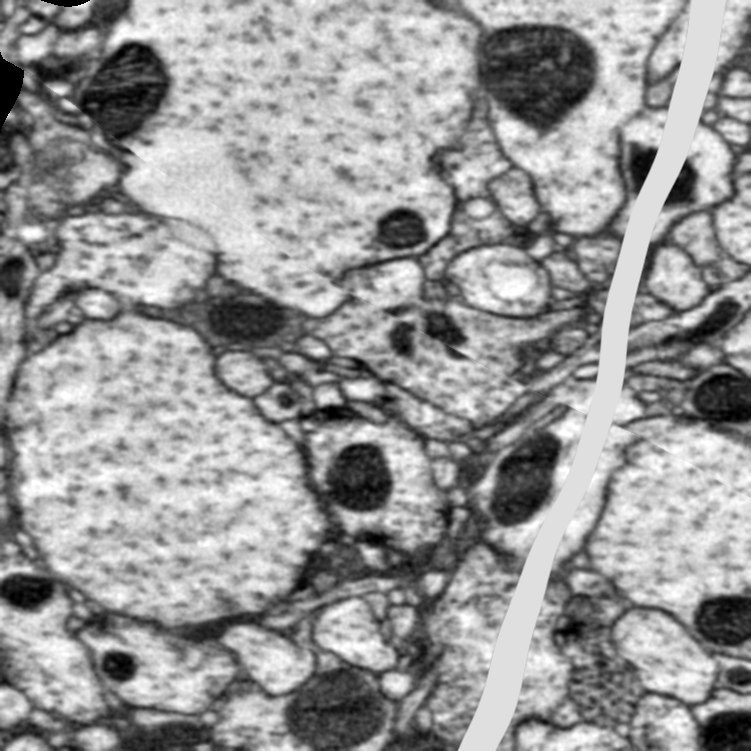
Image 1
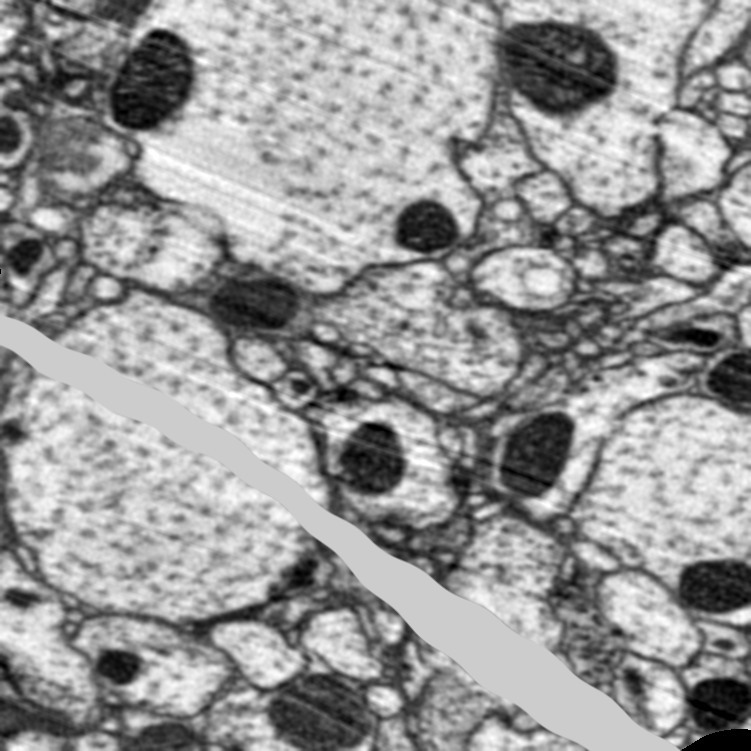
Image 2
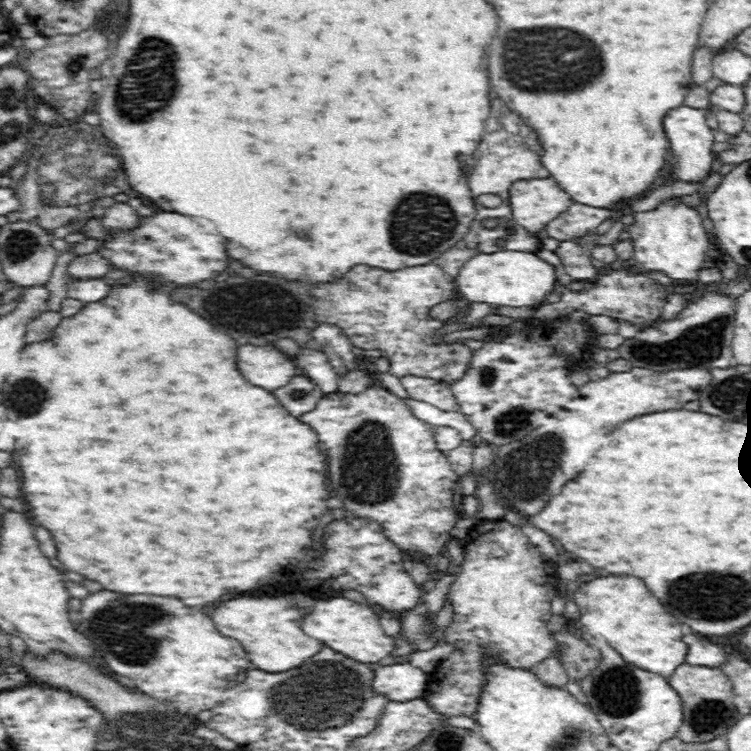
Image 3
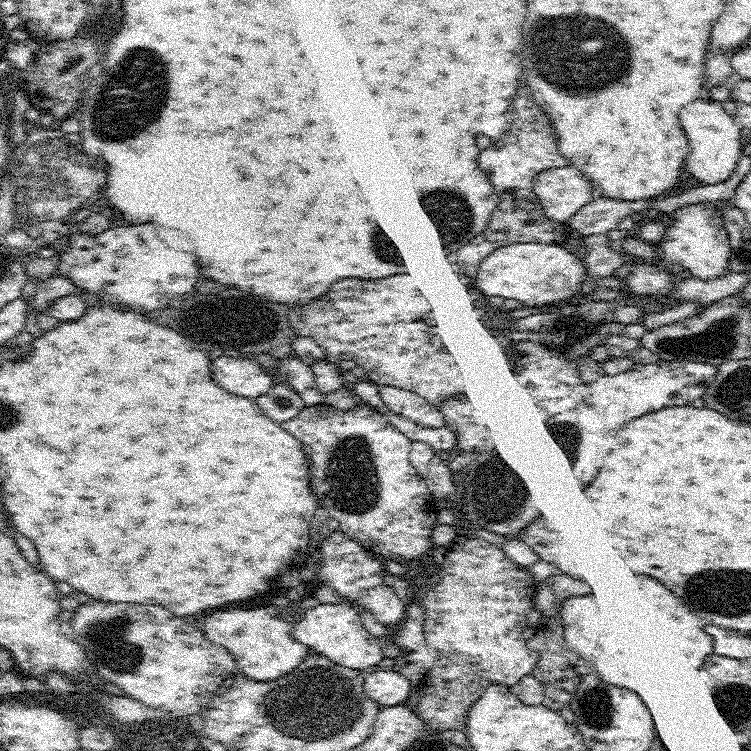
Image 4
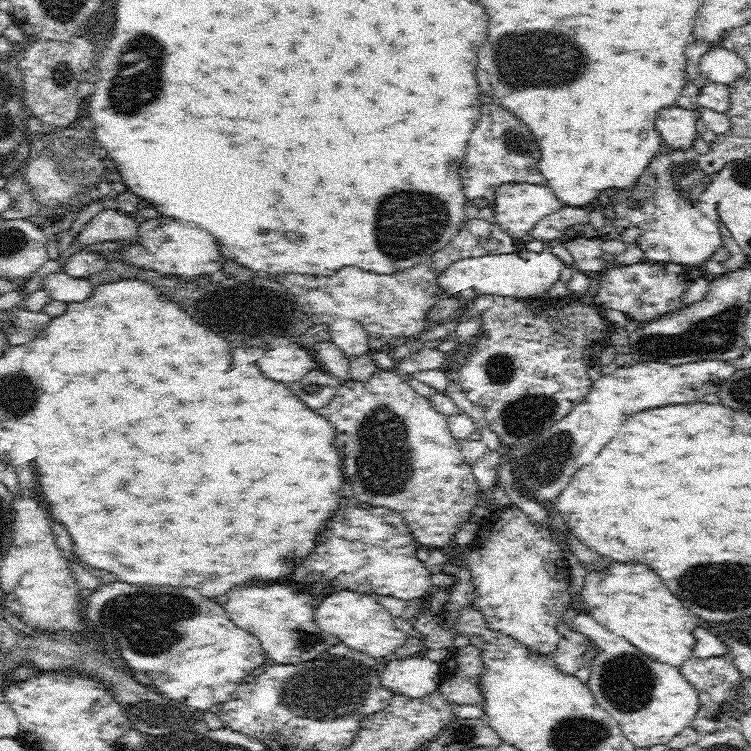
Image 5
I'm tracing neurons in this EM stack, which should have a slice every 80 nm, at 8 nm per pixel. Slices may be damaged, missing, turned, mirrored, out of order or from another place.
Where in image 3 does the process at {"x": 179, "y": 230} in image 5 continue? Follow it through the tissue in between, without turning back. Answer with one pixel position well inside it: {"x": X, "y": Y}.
{"x": 170, "y": 248}

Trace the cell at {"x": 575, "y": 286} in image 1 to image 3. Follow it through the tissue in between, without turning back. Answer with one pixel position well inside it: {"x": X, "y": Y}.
{"x": 576, "y": 255}

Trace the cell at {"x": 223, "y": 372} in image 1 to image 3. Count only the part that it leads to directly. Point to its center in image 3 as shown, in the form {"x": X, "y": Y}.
{"x": 268, "y": 369}

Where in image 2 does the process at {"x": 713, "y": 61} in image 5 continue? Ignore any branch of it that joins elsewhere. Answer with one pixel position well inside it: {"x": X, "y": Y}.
{"x": 735, "y": 76}

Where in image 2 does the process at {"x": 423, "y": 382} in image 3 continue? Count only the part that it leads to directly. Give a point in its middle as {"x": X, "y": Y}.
{"x": 435, "y": 396}

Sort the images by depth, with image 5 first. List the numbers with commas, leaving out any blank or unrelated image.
5, 3, 4, 2, 1

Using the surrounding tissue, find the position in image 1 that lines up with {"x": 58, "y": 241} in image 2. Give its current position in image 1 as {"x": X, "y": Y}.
{"x": 46, "y": 252}

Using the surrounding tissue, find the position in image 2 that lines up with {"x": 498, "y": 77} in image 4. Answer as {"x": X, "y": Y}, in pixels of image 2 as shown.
{"x": 474, "y": 81}

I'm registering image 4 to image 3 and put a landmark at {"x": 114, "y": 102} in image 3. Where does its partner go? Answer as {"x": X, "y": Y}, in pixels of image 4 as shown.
{"x": 100, "y": 109}

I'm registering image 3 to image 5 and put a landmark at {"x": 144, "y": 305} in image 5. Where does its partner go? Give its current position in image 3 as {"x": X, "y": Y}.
{"x": 155, "y": 300}

